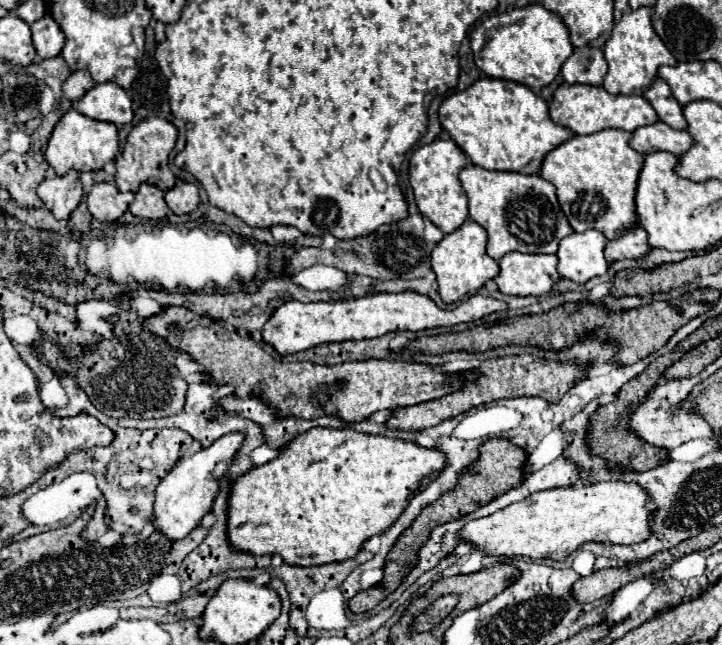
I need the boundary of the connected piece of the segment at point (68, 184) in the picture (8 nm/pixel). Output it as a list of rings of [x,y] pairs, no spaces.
[[[70,171],[62,177],[44,179],[38,185],[38,197],[56,219],[68,219],[84,197],[80,173]]]

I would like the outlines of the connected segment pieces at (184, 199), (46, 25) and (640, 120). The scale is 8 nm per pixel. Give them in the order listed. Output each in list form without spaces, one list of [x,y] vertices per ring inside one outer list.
[[[178,183],[166,191],[166,203],[176,215],[192,213],[198,207],[198,187],[192,183]]]
[[[44,15],[30,29],[32,29],[32,43],[36,49],[38,61],[60,55],[60,51],[64,47],[64,33],[50,15]]]
[[[562,85],[550,101],[550,117],[554,123],[572,129],[576,135],[590,135],[604,129],[636,131],[638,127],[658,121],[654,107],[640,95],[612,95],[604,87],[594,85]]]

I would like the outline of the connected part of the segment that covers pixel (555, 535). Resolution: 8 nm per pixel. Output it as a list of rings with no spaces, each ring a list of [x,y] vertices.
[[[606,481],[606,483],[566,487],[566,489],[548,489],[548,491],[532,493],[524,501],[512,503],[488,517],[468,521],[460,529],[458,539],[464,543],[470,543],[474,549],[492,557],[530,557],[530,559],[564,561],[570,553],[574,553],[578,547],[582,547],[588,541],[602,541],[602,543],[608,541],[608,543],[630,545],[630,543],[648,539],[650,509],[646,505],[648,505],[648,493],[644,493],[640,485],[624,483],[624,481]]]

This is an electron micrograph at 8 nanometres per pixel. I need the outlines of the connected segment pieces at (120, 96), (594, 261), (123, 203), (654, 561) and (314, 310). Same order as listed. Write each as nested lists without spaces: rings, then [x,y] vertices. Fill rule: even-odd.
[[[110,81],[92,87],[80,101],[76,101],[74,109],[96,121],[114,125],[132,123],[132,101],[120,85]]]
[[[596,231],[572,233],[560,241],[558,249],[558,273],[576,283],[586,283],[592,277],[604,275],[608,271],[608,263],[604,257],[604,249],[608,239]]]
[[[96,183],[86,201],[94,219],[112,223],[124,215],[128,205],[134,201],[134,195],[118,191],[114,183]]]
[[[666,551],[654,555],[646,561],[628,563],[626,567],[612,567],[612,569],[604,569],[604,571],[594,571],[592,575],[578,579],[570,591],[578,603],[592,603],[596,599],[608,597],[610,593],[614,593],[616,589],[624,587],[630,581],[650,575],[652,571],[660,569],[662,565],[666,565]]]
[[[416,291],[404,293],[372,293],[358,299],[344,299],[344,301],[320,301],[320,303],[300,303],[288,301],[272,313],[272,317],[262,327],[262,339],[276,349],[278,355],[298,353],[322,343],[338,343],[338,341],[360,341],[360,339],[374,339],[382,337],[390,331],[422,331],[432,327],[452,327],[458,323],[468,323],[482,319],[490,313],[504,311],[508,305],[494,297],[472,295],[456,309],[444,311],[440,309],[430,297],[420,295]]]

